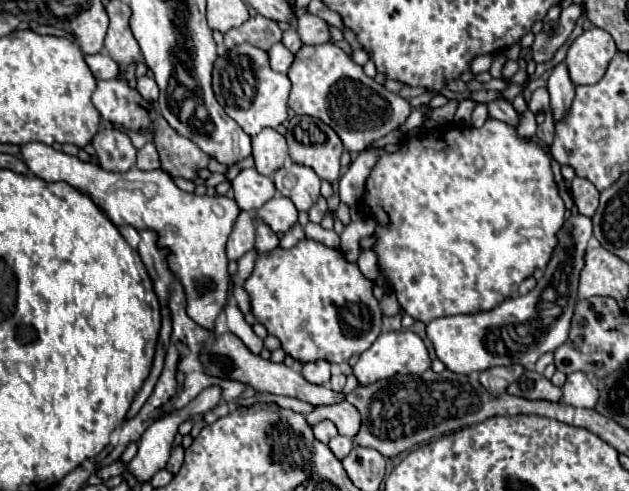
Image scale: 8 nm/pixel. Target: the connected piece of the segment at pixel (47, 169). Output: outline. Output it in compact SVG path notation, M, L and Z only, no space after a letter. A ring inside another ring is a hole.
M41 142L21 146L23 160L29 170L45 182L63 180L77 190L85 190L105 200L105 214L113 224L131 224L135 228L151 228L159 232L159 244L171 248L169 268L183 282L187 294L187 314L203 328L213 330L215 318L227 304L227 256L225 244L239 214L233 200L225 196L197 196L179 190L165 170L143 172L131 168L129 172L105 172L97 164L81 162L77 156L67 156ZM207 284L213 284L209 290Z

